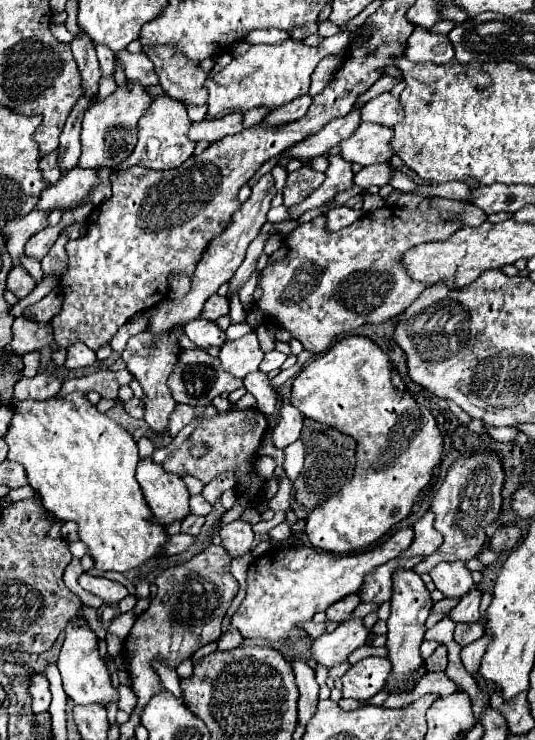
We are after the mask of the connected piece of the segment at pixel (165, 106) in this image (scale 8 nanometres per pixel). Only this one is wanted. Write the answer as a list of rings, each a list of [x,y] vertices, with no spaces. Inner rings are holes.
[[[157,96],[153,98],[153,104],[149,106],[149,113],[143,115],[137,124],[138,141],[133,154],[115,166],[115,170],[125,170],[129,166],[145,166],[153,170],[171,170],[181,166],[195,150],[195,142],[187,138],[187,132],[191,128],[191,120],[187,116],[187,110],[181,102],[171,100],[169,96]]]

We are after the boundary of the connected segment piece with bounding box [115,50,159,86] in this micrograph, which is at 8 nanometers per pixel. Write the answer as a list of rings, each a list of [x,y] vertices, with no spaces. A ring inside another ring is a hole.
[[[121,50],[121,52],[117,52],[115,56],[121,60],[127,78],[135,78],[135,80],[139,80],[143,86],[157,86],[157,84],[159,84],[159,78],[157,78],[157,74],[155,74],[153,62],[151,62],[143,52],[131,54],[131,52],[127,52],[127,50]]]

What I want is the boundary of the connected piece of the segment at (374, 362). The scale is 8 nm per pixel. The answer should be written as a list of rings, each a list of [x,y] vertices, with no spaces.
[[[345,336],[327,352],[317,356],[311,364],[307,364],[293,380],[291,402],[303,416],[321,424],[329,424],[331,428],[355,438],[357,442],[357,466],[353,478],[333,498],[317,504],[305,520],[305,532],[311,544],[319,550],[335,554],[351,554],[373,546],[395,524],[409,516],[417,494],[427,486],[433,468],[441,460],[443,438],[433,414],[419,406],[411,394],[391,386],[389,358],[367,336]]]

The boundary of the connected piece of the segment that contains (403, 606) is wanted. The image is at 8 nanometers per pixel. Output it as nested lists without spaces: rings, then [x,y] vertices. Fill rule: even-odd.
[[[399,570],[393,576],[393,598],[391,598],[391,616],[387,620],[389,632],[387,632],[387,658],[391,660],[391,674],[387,678],[387,692],[411,692],[415,684],[419,682],[417,670],[423,664],[423,658],[419,654],[419,646],[425,636],[425,620],[431,612],[431,596],[423,584],[423,580],[413,570]]]

